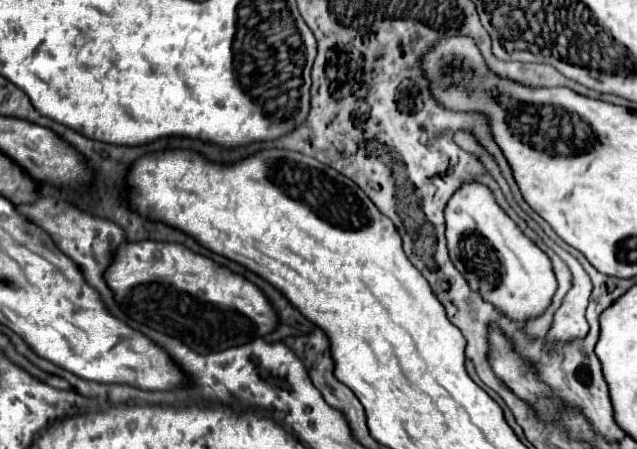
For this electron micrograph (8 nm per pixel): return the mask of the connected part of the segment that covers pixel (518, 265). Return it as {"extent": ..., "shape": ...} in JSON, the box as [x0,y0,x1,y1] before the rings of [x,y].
{"extent":[445,182,557,320],"shape":[[[477,182],[463,184],[451,196],[445,208],[445,220],[451,260],[467,278],[469,286],[483,296],[483,300],[497,306],[513,320],[529,320],[549,306],[557,290],[551,260],[497,206],[487,186]]]}

